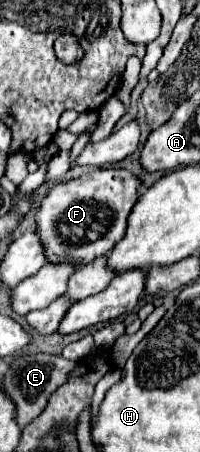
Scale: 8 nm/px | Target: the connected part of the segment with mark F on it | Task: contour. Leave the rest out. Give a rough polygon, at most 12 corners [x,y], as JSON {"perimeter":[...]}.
{"perimeter":[[140,177],[56,183],[36,213],[48,261],[84,265],[124,237]]}

